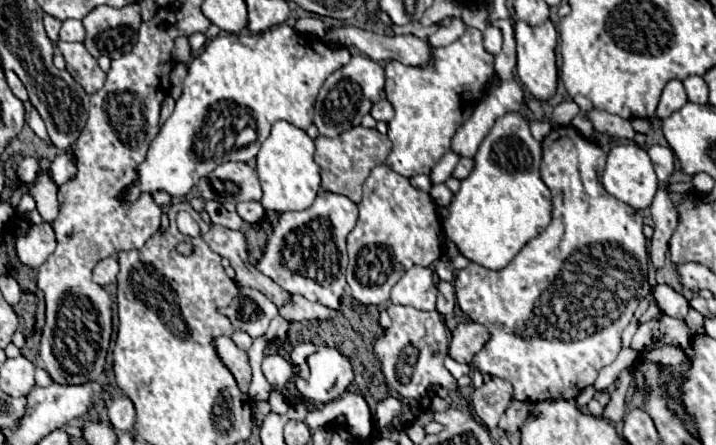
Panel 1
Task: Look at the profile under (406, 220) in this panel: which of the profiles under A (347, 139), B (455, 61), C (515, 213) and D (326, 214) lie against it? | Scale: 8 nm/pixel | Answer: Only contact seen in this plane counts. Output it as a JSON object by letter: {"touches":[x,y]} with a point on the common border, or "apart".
{"A":{"touches":[366,178]},"B":{"touches":[396,172]},"C":{"touches":[442,227]},"D":{"touches":[347,250]}}

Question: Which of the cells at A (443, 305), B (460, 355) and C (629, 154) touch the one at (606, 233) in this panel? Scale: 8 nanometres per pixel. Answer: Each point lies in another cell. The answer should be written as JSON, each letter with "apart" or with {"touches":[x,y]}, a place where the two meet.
{"A":{"touches":[454,292]},"B":{"touches":[486,332]},"C":{"touches":[612,194]}}

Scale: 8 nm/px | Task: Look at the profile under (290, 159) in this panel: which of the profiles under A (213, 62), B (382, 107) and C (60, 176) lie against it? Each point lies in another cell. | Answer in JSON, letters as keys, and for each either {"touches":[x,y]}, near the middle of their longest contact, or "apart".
{"A":{"touches":[271,128]},"B":"apart","C":"apart"}

